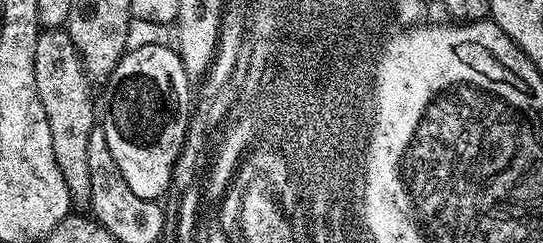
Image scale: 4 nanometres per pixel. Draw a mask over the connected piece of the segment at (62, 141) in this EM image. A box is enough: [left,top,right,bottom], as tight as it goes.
[33,27,97,210]

